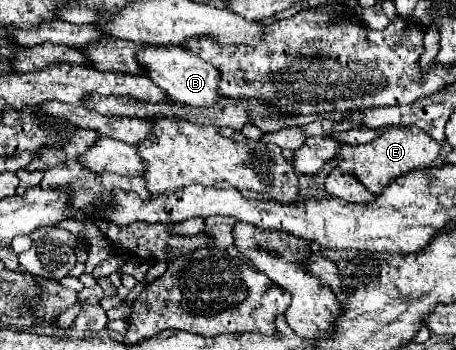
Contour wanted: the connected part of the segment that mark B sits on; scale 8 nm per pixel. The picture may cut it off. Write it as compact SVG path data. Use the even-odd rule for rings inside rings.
M145 45L143 51L137 53L137 61L147 69L147 77L157 83L171 99L185 103L189 107L221 107L223 95L217 93L221 75L217 69L187 51L179 45Z

